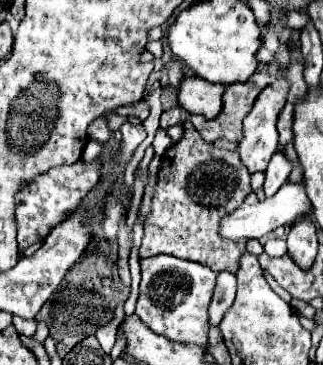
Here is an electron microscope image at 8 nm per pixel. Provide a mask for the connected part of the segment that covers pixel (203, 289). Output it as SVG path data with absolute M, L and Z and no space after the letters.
M155 255L139 259L141 263L141 285L137 299L139 319L157 335L165 335L177 343L207 343L209 323L207 307L215 289L215 273L199 263L183 261L171 255Z

